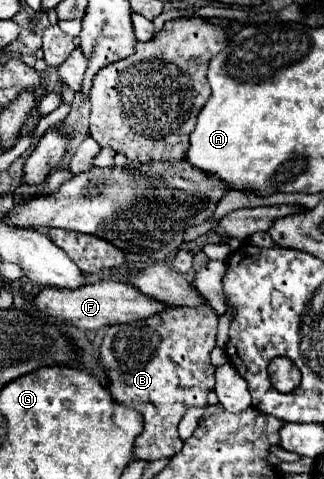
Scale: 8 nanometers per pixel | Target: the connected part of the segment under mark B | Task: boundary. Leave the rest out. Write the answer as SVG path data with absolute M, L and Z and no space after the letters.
M205 304L198 308L168 307L160 314L138 320L136 328L124 328L124 324L108 328L100 358L110 378L110 394L116 402L144 416L144 432L134 442L132 460L172 458L180 452L178 422L188 408L206 408L206 394L214 388L210 352L216 346L218 320L218 314Z

